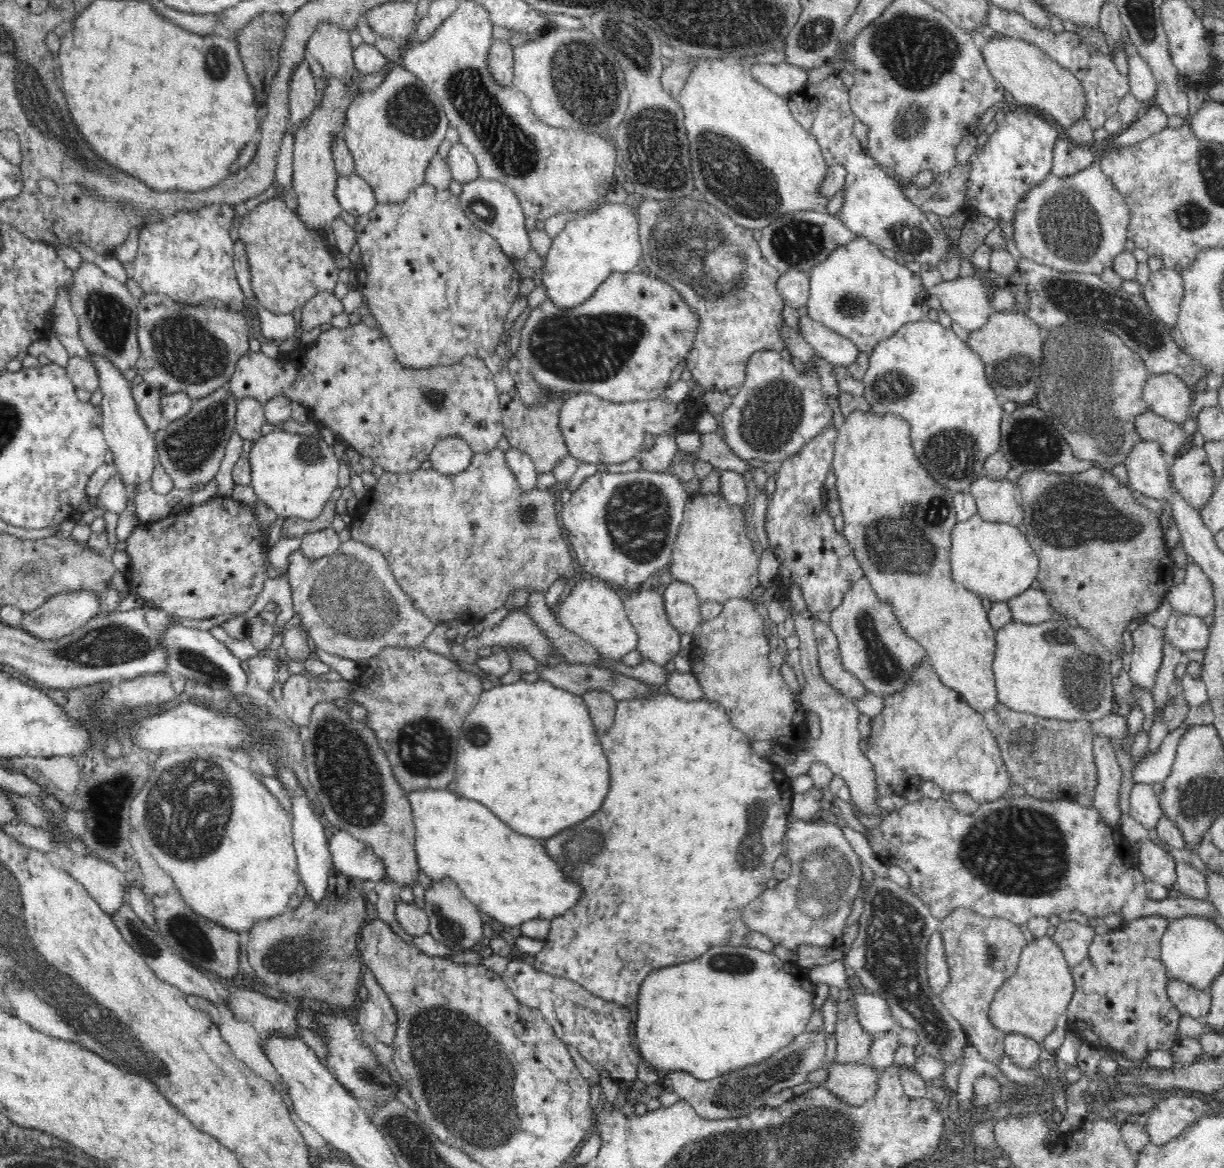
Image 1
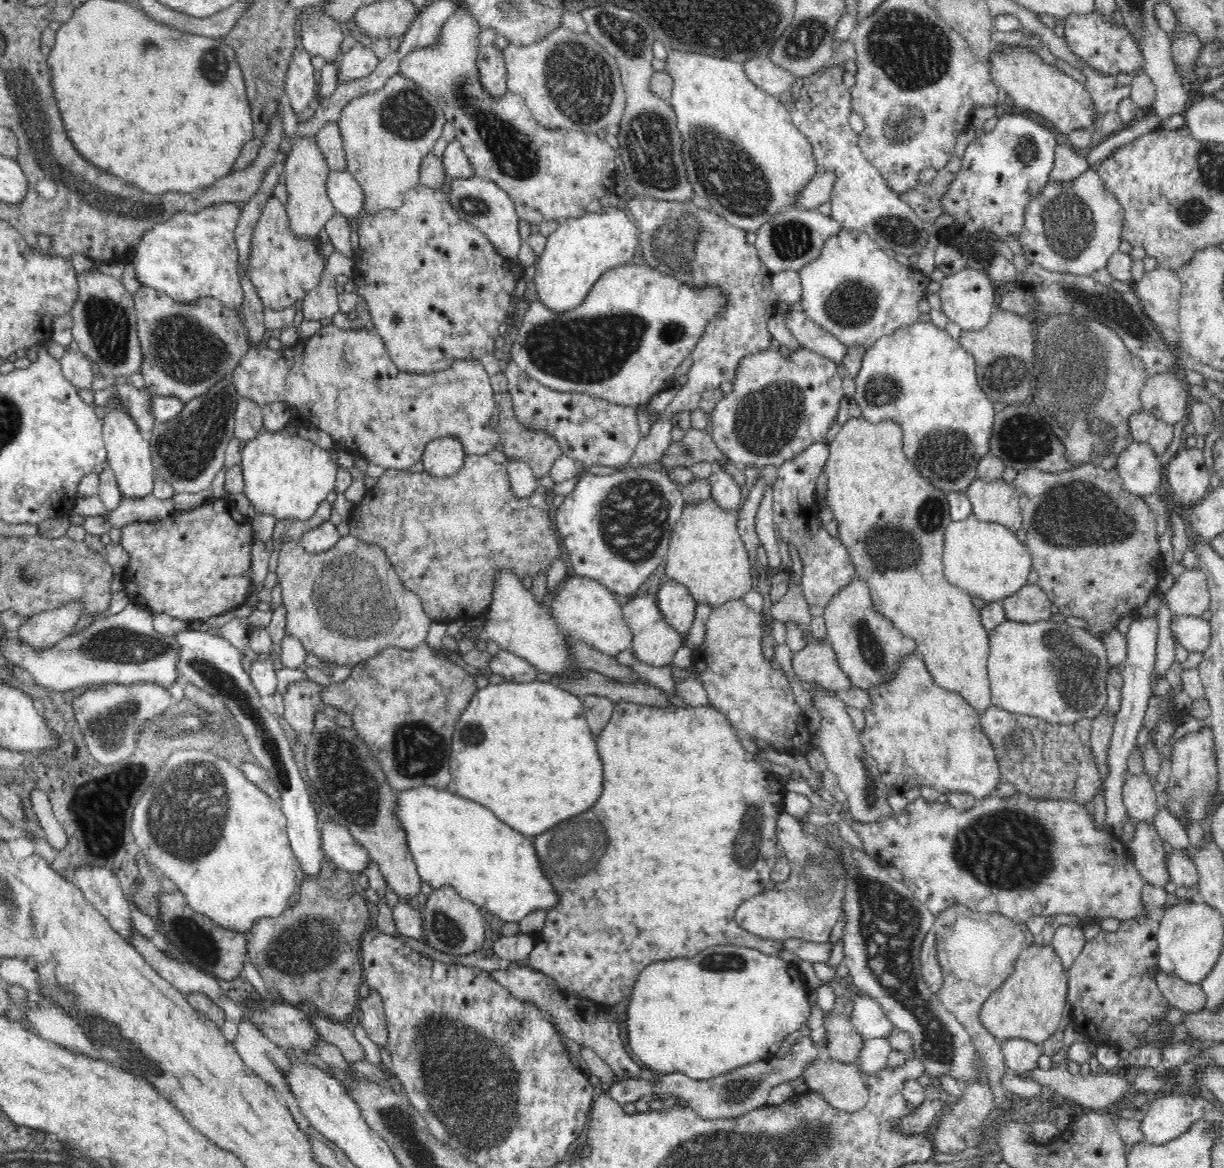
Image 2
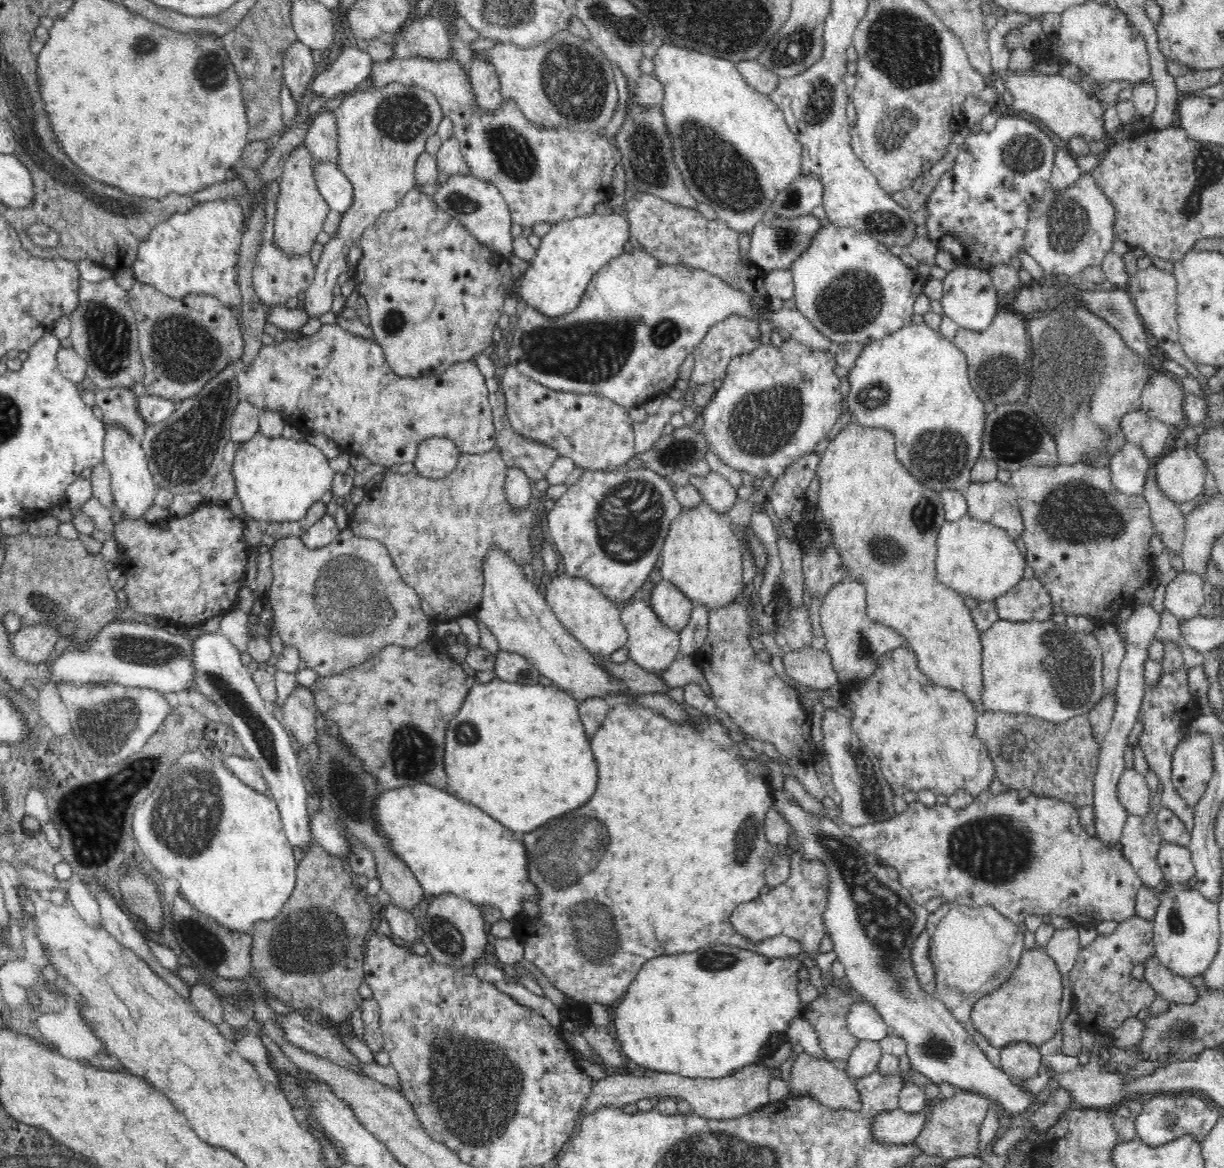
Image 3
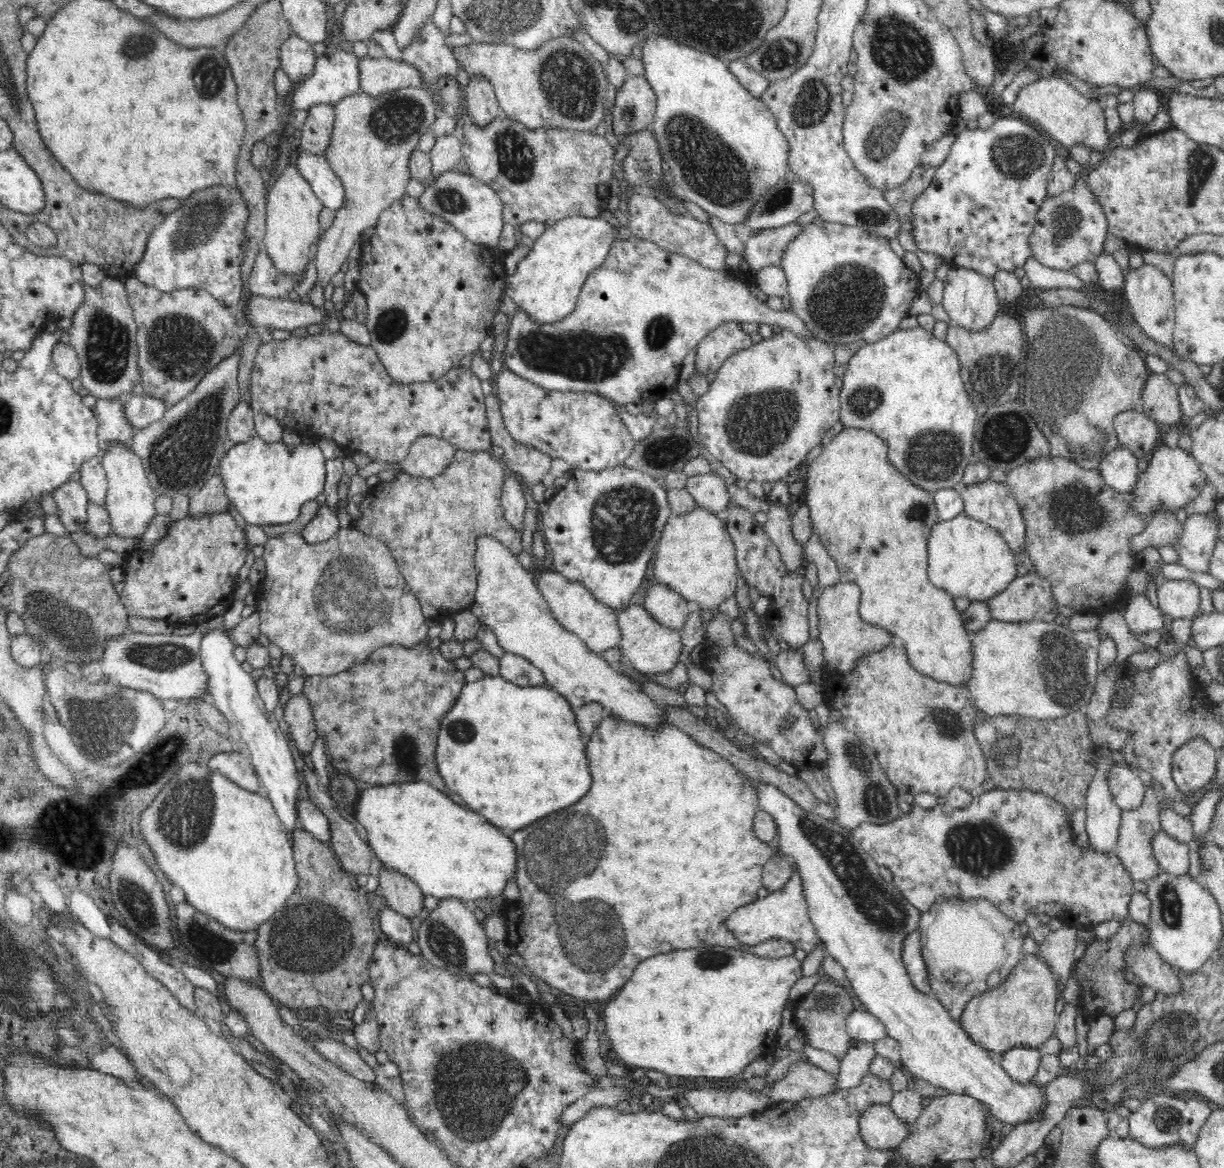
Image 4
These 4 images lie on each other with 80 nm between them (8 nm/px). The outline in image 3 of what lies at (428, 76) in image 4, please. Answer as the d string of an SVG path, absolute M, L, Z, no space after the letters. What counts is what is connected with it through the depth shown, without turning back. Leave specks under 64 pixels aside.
M441 2L424 18L412 19L403 29L403 40L392 47L393 55L389 59L405 59L408 57L428 57L432 59L445 59L451 54L450 43L448 42L447 29L441 20Z

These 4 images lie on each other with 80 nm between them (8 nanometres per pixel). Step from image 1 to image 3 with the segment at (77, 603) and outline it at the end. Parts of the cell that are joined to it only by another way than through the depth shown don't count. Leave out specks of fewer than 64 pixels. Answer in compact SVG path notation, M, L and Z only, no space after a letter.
M48 623L25 625L11 636L11 644L20 660L38 665L56 651L56 631Z

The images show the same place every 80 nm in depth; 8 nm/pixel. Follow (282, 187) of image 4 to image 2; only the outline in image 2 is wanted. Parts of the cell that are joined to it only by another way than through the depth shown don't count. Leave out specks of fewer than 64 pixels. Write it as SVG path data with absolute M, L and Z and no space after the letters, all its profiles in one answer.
M314 134L309 137L300 137L291 144L291 149L286 154L284 162L286 178L285 187L289 197L287 205L284 204L286 216L289 219L288 230L300 238L317 237L321 228L325 228L330 218L336 214L334 203L328 198L325 190L325 177L331 168L328 166L324 155L320 154L320 147L316 147Z

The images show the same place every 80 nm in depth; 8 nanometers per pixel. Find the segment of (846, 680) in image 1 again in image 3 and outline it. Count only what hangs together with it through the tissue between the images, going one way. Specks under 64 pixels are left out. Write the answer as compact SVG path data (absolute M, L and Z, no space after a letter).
M811 646L799 651L785 649L782 662L787 675L798 684L824 690L839 684L836 669L825 649L817 650Z

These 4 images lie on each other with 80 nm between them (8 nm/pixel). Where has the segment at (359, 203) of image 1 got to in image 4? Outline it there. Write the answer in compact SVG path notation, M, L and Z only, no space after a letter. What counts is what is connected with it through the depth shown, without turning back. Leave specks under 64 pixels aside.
M300 151L293 166L296 166L304 180L308 181L308 186L312 187L313 194L320 199L322 205L333 211L344 206L344 185L332 171L325 156Z

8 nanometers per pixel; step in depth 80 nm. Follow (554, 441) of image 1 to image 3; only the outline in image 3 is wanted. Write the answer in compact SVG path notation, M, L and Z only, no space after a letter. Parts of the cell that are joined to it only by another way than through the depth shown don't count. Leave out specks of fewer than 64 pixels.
M502 390L489 394L488 398L499 441L496 447L506 466L520 468L530 481L538 482L544 479L548 470L559 458L557 452L552 448L533 443L532 439L522 438L513 431L505 414L505 398Z

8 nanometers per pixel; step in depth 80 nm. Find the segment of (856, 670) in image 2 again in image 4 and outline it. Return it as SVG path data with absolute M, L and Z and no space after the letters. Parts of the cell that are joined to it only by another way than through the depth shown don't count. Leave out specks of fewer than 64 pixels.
M848 580L827 586L817 599L819 639L823 644L824 662L838 672L852 672L856 660L870 656L886 646L897 643L894 636L884 628L877 627L860 619L860 587Z

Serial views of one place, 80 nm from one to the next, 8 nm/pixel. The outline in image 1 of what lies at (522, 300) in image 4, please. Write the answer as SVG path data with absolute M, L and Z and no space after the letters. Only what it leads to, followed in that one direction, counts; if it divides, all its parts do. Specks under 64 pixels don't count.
M624 203L601 204L596 211L590 210L586 216L568 222L560 234L554 238L552 248L546 255L542 282L548 290L549 302L554 303L558 310L574 308L588 300L588 297L596 292L596 288L610 273L628 272L630 268L641 264L638 227L636 213L632 211L632 206Z

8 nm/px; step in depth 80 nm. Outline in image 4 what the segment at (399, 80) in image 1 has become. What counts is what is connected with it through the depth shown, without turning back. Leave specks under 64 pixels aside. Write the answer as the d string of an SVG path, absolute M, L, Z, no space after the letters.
M422 87L400 88L375 97L364 94L364 91L359 91L342 98L333 107L335 120L332 136L328 140L328 148L325 149L325 158L330 163L332 171L340 178L340 183L344 185L344 206L335 211L334 223L328 230L325 230L324 236L313 247L317 279L316 285L309 291L309 302L314 308L324 308L324 286L330 284L330 278L334 274L345 269L348 253L354 244L362 239L366 230L377 224L383 210L405 196L406 186L411 180L410 154L412 154L412 150L417 148L420 136L431 132L438 109L436 103L432 101L430 93Z

